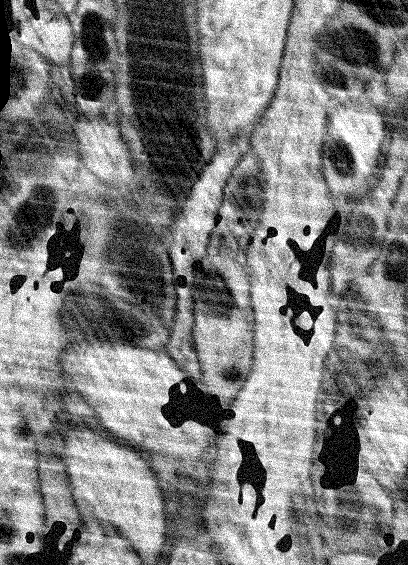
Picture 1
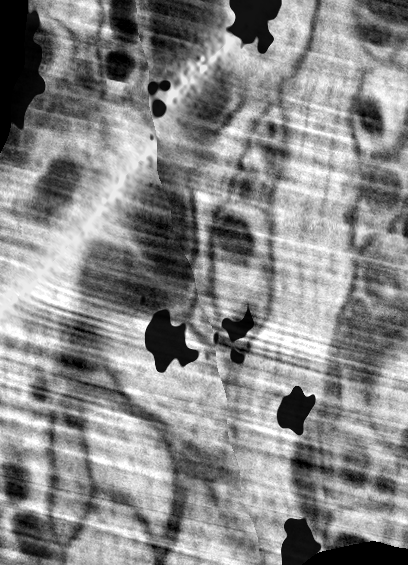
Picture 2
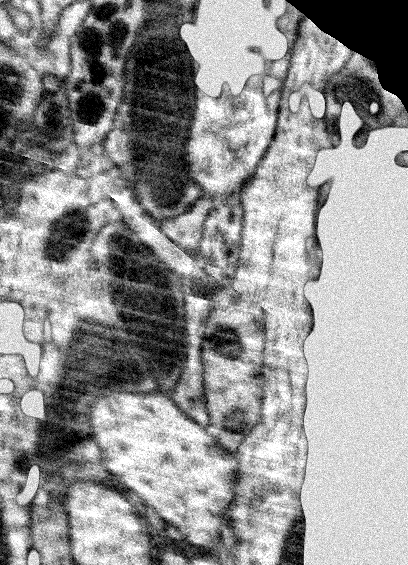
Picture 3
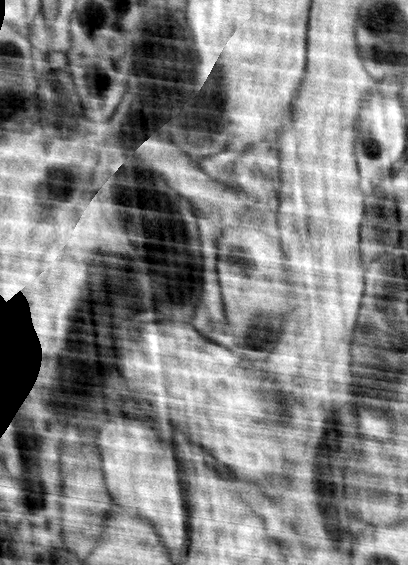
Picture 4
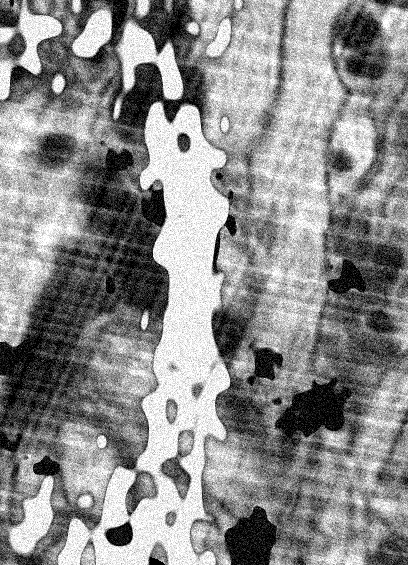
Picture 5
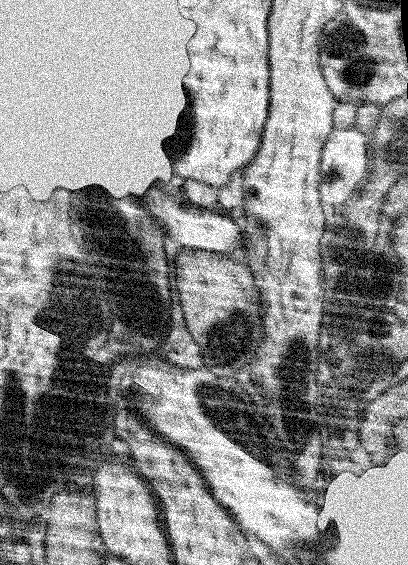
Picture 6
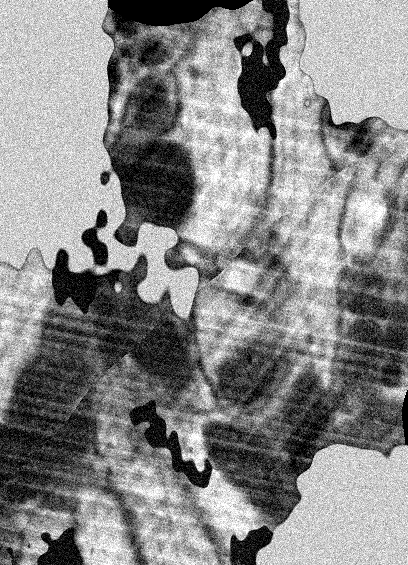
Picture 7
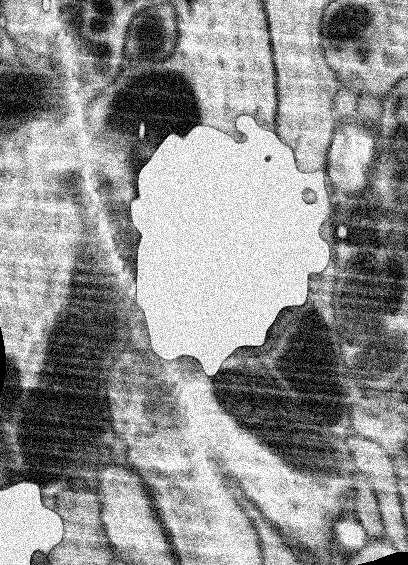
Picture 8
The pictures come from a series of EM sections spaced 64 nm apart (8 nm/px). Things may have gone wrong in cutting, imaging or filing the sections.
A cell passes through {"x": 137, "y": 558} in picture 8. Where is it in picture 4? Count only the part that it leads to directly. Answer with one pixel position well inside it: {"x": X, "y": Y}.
{"x": 143, "y": 476}

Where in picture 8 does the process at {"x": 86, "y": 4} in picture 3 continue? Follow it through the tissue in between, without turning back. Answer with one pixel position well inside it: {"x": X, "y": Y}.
{"x": 32, "y": 11}

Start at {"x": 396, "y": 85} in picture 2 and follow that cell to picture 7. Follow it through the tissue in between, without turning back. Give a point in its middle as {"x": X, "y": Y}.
{"x": 368, "y": 211}

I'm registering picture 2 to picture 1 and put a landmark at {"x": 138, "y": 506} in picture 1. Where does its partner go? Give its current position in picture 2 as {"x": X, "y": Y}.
{"x": 150, "y": 475}

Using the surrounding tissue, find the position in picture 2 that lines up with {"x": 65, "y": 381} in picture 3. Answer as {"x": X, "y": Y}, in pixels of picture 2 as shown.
{"x": 81, "y": 306}

